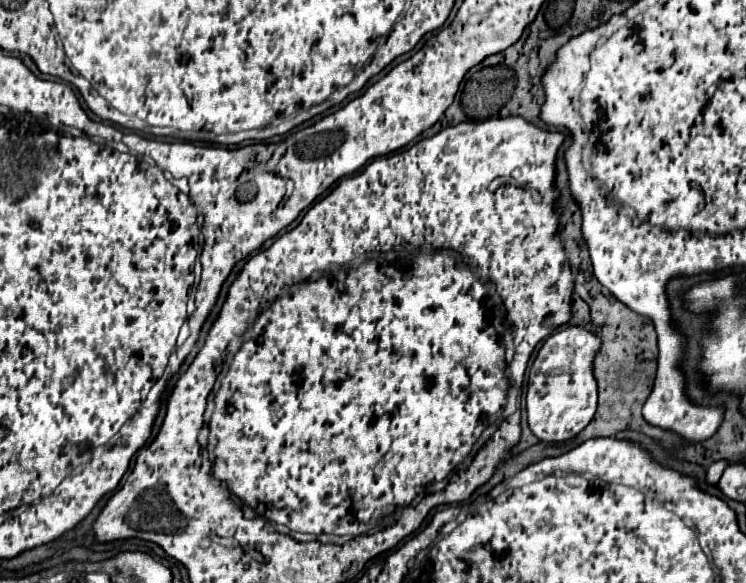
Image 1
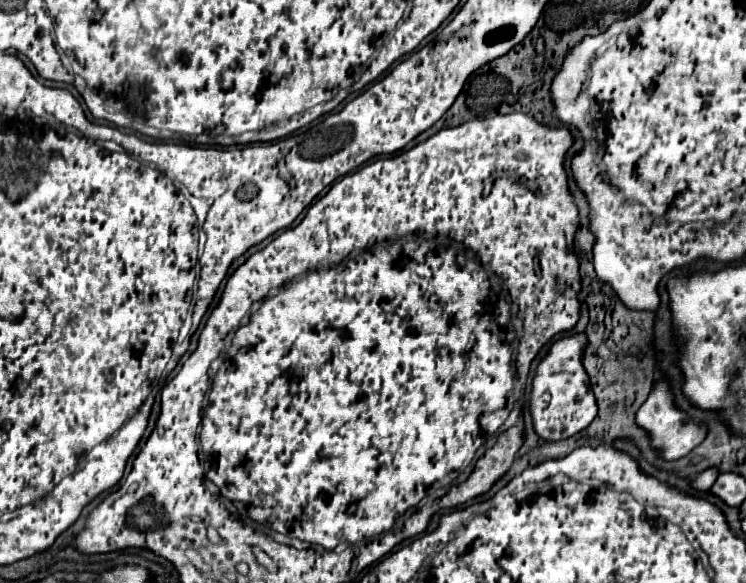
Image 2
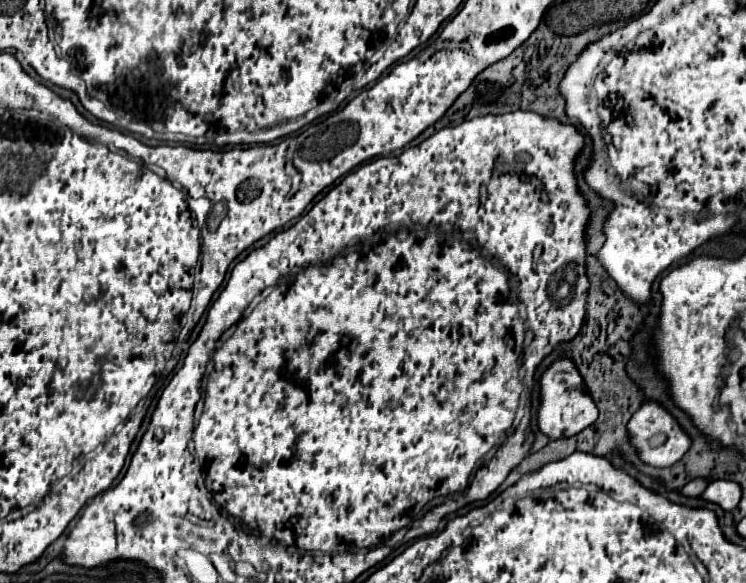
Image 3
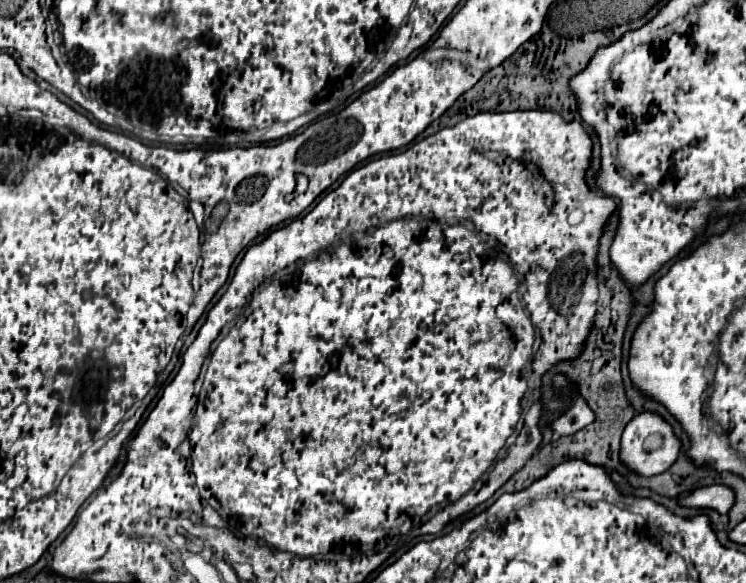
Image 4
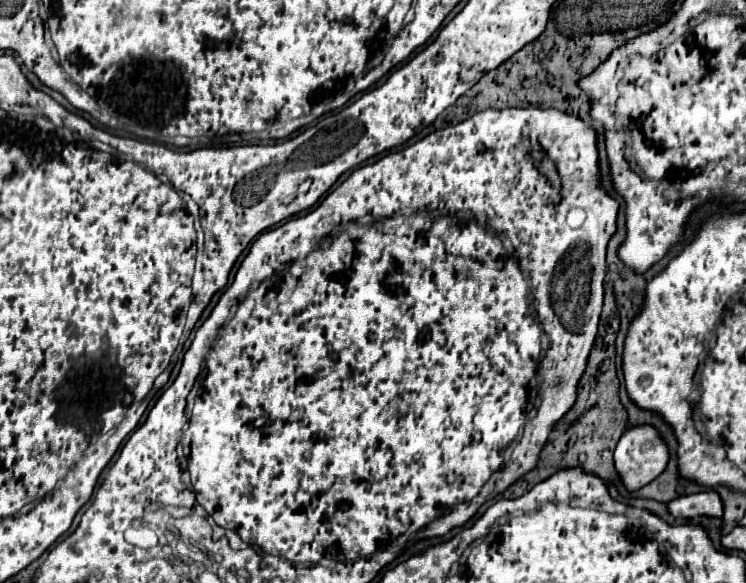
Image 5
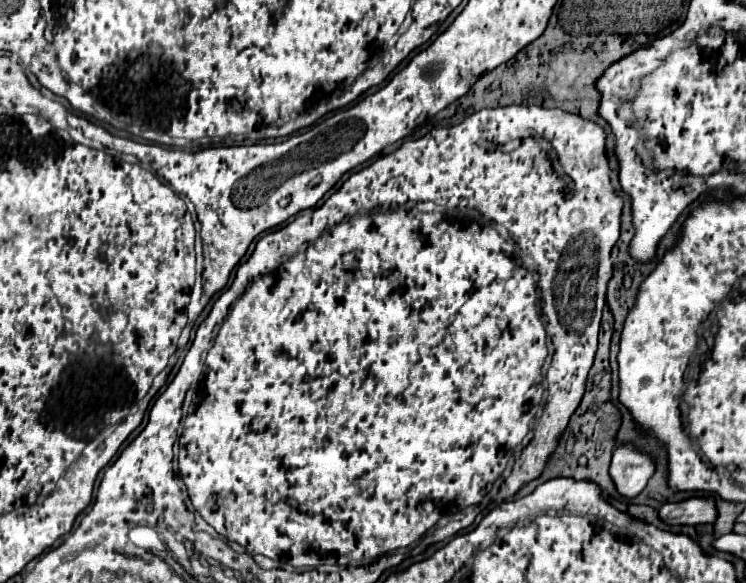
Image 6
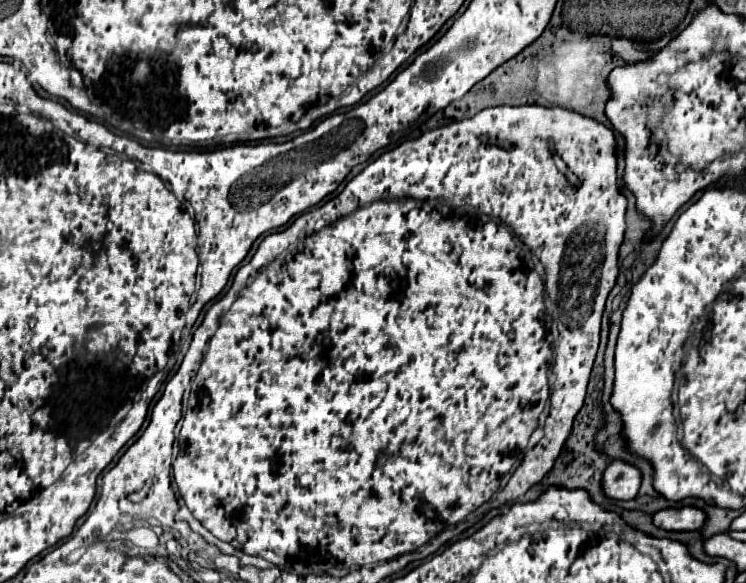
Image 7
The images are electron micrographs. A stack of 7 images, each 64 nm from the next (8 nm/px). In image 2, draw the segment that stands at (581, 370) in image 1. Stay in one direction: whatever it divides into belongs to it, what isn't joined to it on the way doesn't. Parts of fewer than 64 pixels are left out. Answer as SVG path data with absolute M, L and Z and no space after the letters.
M586 334L566 336L552 344L548 356L538 364L536 376L532 382L530 410L534 428L544 440L564 440L584 430L596 418L594 394L588 386L590 380L582 368L582 350L586 346Z

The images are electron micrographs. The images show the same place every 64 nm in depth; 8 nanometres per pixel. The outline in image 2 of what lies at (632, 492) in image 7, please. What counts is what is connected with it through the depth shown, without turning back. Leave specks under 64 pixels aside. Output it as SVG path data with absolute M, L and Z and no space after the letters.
M658 380L656 388L650 392L648 400L640 406L640 410L636 412L636 424L648 432L650 436L650 446L658 452L658 456L662 460L678 460L682 456L686 456L696 444L700 444L706 436L706 428L696 426L694 422L688 420L686 412L680 412L674 402L672 402L672 394L670 388L664 380Z

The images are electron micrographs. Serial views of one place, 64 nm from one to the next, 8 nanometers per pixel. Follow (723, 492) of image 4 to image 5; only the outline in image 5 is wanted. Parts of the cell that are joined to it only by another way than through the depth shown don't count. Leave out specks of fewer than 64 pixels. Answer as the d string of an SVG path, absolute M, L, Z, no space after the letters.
M698 492L690 496L676 498L668 504L668 512L676 518L696 518L696 516L712 516L720 518L722 516L722 502L716 492Z

